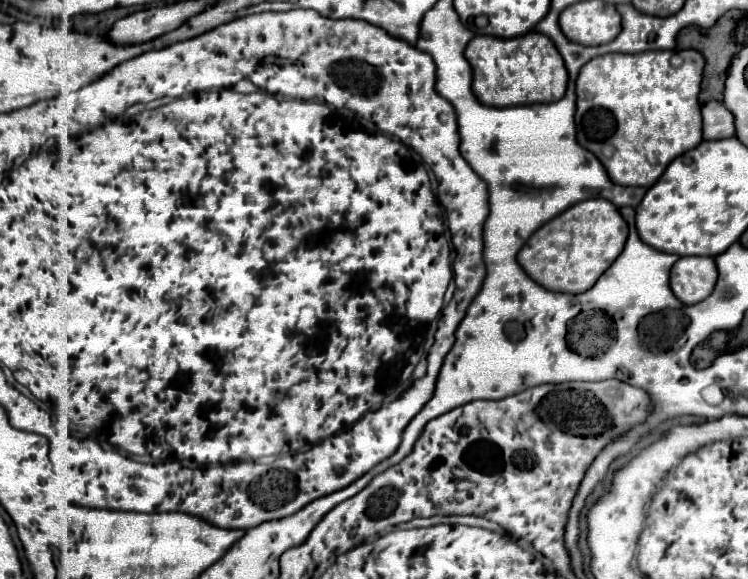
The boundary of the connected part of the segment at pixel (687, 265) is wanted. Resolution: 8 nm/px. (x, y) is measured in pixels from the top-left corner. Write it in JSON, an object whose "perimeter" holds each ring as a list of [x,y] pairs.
{"perimeter":[[[681,257],[671,269],[671,289],[685,305],[707,299],[717,283],[713,257]]]}

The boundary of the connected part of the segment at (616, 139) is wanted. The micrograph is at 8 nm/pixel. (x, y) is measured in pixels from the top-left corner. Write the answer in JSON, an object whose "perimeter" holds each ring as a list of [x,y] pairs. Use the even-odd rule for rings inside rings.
{"perimeter":[[[695,49],[607,53],[591,59],[577,77],[577,141],[603,163],[615,183],[651,187],[675,157],[703,139],[699,105],[703,69],[705,57]]]}

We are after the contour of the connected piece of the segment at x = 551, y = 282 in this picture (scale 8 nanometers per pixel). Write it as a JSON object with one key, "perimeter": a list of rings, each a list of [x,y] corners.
{"perimeter":[[[595,197],[569,207],[565,213],[537,229],[519,251],[517,261],[539,285],[551,291],[577,295],[591,289],[609,269],[609,265],[623,251],[627,235],[629,227],[619,209],[611,201]]]}

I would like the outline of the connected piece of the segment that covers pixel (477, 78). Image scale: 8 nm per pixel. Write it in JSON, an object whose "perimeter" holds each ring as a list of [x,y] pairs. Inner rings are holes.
{"perimeter":[[[537,31],[499,39],[491,35],[477,35],[465,49],[465,57],[473,67],[475,97],[489,107],[531,105],[559,101],[567,89],[567,69],[555,49],[553,41]]]}

